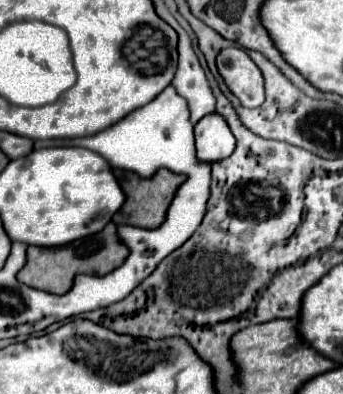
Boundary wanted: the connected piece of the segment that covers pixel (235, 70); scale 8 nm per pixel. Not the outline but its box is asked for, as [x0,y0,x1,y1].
[217,47,265,109]

